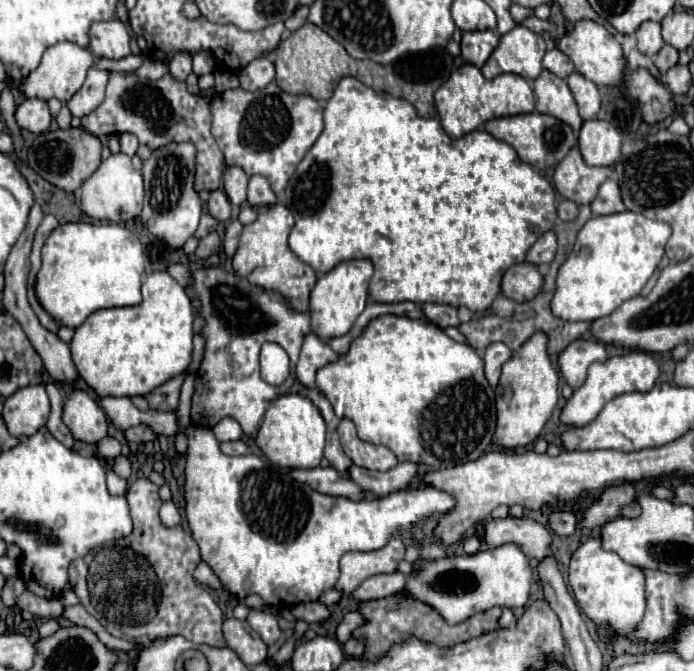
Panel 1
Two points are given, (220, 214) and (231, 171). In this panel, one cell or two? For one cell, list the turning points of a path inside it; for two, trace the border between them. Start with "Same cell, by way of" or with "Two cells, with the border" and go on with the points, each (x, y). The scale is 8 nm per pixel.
Two cells, with the border (222, 188), (223, 191), (226, 193), (226, 196), (228, 196), (228, 200), (230, 200), (233, 208)

